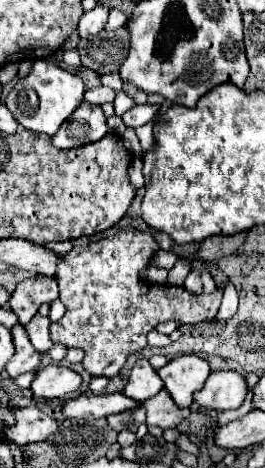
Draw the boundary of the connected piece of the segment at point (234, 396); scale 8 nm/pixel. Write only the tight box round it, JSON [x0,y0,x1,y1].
[194,371,246,411]

